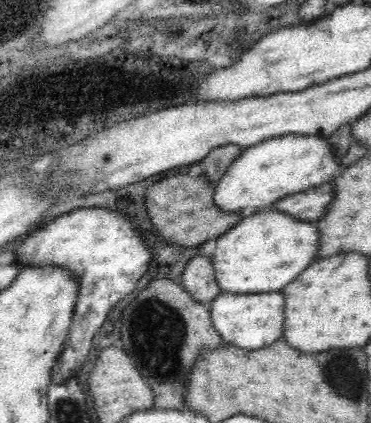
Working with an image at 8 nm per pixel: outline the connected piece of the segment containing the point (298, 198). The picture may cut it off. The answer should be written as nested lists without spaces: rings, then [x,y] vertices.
[[[326,182],[318,187],[286,195],[272,203],[270,209],[286,212],[304,222],[316,223],[326,213],[333,198],[332,183]]]

